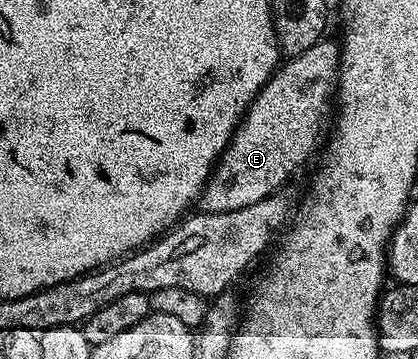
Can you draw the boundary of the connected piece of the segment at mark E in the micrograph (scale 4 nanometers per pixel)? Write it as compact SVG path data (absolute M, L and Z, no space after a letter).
M321 40L314 48L289 57L248 105L198 199L203 213L234 212L234 208L266 200L315 152L316 145L318 150L324 121L329 121L334 110L340 68L340 47L328 41Z

